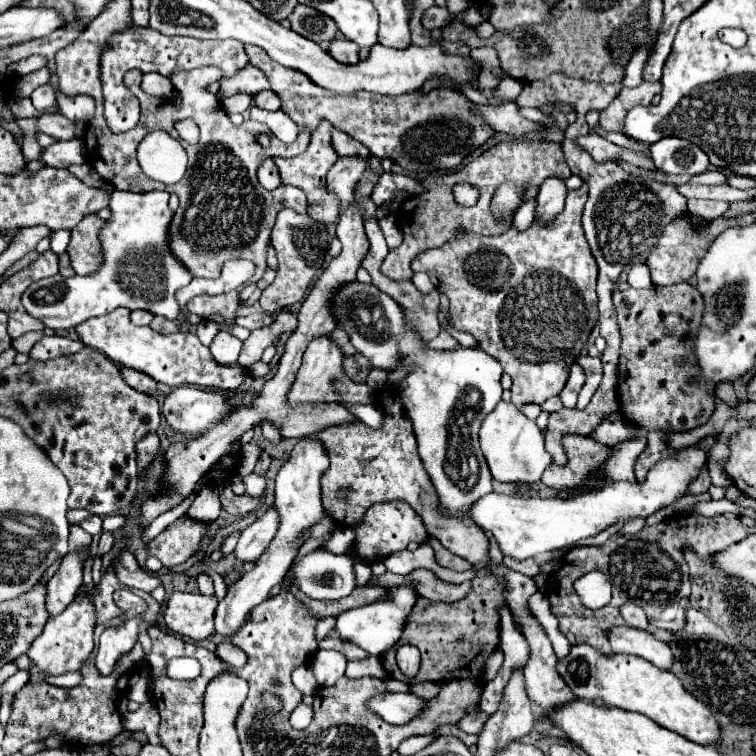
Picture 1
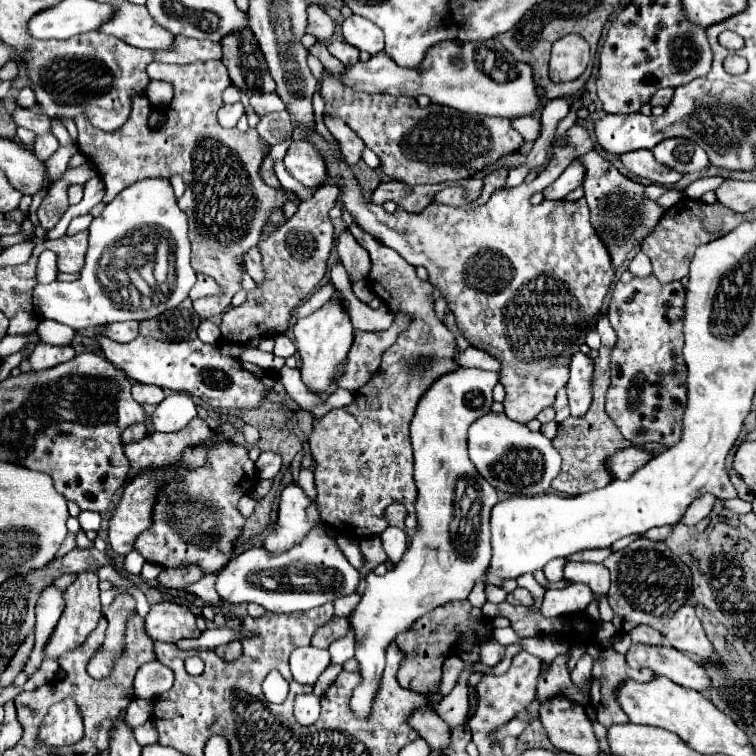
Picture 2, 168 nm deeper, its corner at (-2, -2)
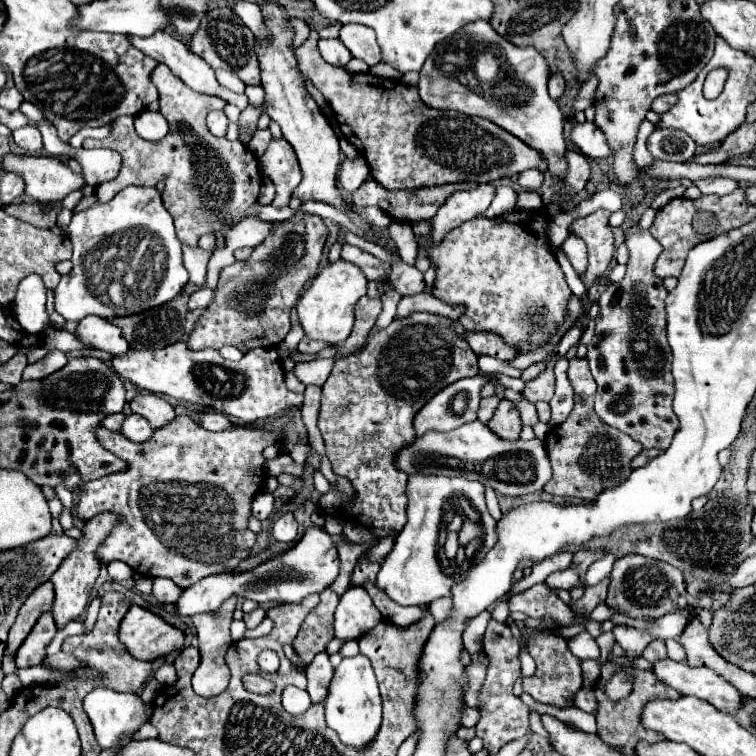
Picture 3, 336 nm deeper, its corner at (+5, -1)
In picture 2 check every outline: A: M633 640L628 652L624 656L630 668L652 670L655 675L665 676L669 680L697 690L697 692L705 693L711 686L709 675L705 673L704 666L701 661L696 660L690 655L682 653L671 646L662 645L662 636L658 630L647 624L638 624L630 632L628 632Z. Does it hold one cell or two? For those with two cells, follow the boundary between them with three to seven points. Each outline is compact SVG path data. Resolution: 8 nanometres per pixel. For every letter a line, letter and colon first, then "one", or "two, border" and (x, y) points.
A: two, border (633, 643), (647, 644), (661, 645)

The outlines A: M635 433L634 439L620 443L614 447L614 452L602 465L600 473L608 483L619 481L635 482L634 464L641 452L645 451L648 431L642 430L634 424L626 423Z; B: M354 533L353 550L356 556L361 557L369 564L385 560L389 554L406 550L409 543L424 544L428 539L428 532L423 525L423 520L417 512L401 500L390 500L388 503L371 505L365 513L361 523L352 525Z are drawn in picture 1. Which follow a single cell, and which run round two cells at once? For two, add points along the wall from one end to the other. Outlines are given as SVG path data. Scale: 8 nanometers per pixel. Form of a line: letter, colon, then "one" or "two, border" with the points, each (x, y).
A: one
B: one

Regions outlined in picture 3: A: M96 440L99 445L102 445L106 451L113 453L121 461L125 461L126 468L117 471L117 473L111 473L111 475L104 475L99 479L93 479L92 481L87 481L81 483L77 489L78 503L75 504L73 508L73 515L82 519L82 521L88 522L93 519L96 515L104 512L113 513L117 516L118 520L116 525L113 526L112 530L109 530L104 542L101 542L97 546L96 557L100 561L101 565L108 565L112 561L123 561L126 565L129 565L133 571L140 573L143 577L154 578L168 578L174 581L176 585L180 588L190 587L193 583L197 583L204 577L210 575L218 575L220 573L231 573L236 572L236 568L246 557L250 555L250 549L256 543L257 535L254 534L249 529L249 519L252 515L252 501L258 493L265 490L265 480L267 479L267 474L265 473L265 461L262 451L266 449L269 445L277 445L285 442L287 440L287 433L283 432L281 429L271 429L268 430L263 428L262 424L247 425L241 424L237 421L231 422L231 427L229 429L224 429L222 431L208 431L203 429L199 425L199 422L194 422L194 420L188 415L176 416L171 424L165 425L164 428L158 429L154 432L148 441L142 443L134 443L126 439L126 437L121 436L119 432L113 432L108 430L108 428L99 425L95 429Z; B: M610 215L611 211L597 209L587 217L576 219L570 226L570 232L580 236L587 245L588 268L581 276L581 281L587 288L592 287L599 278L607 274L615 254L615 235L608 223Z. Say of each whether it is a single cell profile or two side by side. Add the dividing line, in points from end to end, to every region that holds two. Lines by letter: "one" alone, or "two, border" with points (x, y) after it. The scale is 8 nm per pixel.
A: one
B: one

